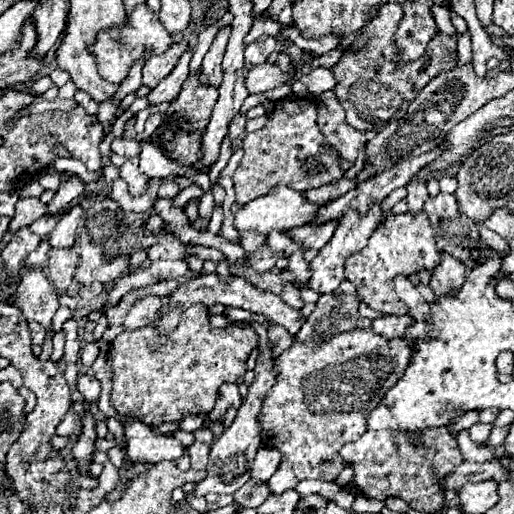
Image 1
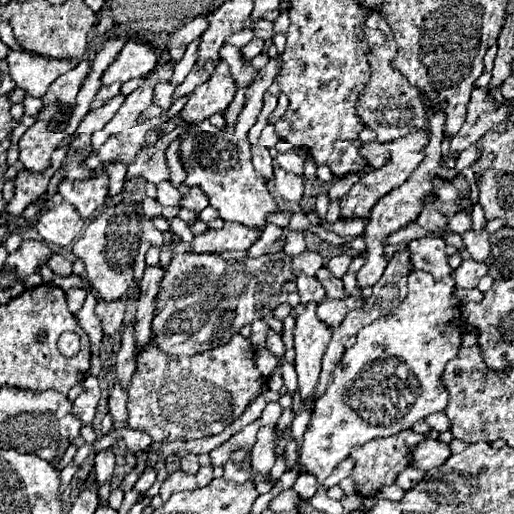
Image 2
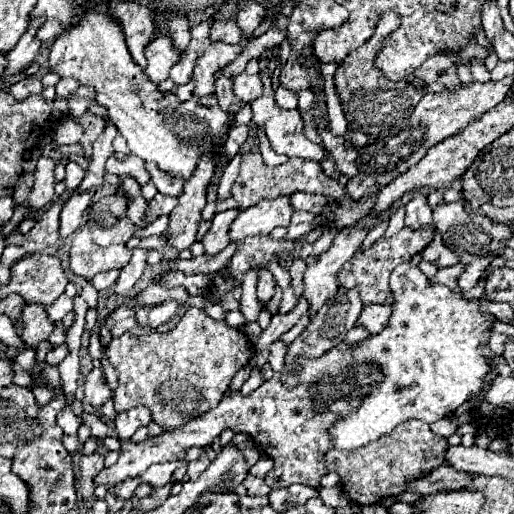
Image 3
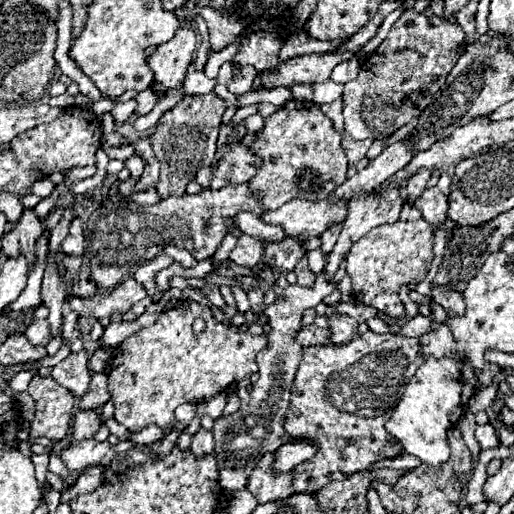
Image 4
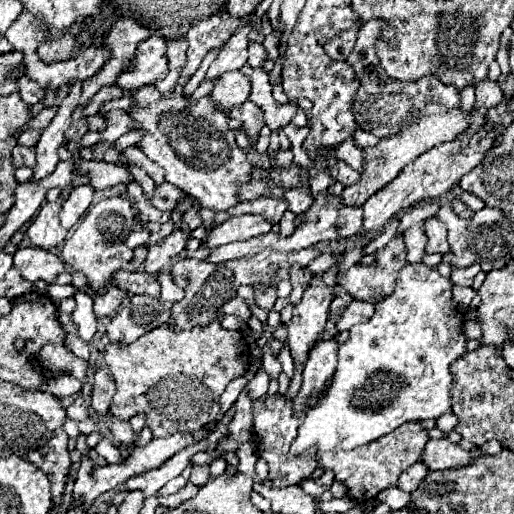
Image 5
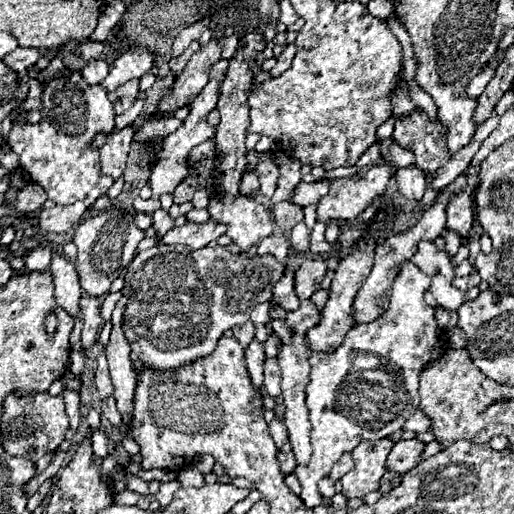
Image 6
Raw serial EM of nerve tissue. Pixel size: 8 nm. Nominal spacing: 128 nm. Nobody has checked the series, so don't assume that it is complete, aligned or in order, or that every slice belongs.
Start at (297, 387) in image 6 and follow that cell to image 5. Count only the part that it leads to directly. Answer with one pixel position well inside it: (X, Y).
(310, 316)

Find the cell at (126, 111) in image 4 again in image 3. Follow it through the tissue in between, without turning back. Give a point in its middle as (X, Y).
(132, 166)

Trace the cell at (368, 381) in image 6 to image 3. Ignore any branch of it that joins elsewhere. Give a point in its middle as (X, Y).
(430, 361)

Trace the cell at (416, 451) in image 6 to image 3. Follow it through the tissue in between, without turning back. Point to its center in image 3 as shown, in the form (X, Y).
(472, 460)

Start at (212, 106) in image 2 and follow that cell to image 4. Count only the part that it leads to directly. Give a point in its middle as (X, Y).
(310, 69)

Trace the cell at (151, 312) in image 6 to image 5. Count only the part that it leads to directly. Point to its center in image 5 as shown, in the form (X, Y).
(209, 286)

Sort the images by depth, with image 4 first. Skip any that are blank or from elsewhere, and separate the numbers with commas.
4, 1, 3, 5, 2, 6

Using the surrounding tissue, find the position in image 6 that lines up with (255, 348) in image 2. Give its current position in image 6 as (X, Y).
(236, 344)

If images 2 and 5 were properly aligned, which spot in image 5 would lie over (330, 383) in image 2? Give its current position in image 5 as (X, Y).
(321, 382)

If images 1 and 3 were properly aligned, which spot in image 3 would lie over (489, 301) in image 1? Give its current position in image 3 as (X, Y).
(487, 295)

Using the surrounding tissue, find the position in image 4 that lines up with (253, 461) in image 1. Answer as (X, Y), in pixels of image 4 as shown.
(260, 459)

